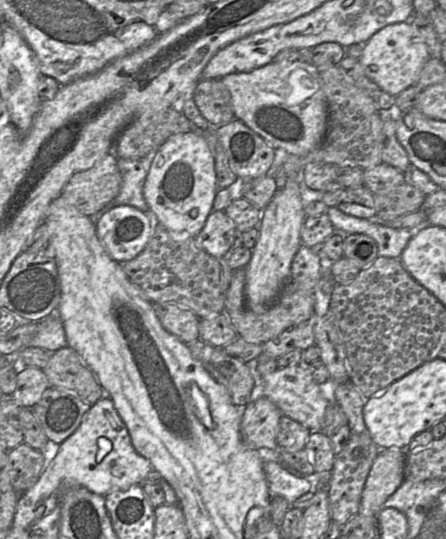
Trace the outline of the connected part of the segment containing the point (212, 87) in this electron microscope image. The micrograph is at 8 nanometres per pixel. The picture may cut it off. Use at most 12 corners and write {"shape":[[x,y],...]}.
{"shape":[[221,78],[201,79],[192,99],[214,128],[236,119]]}

